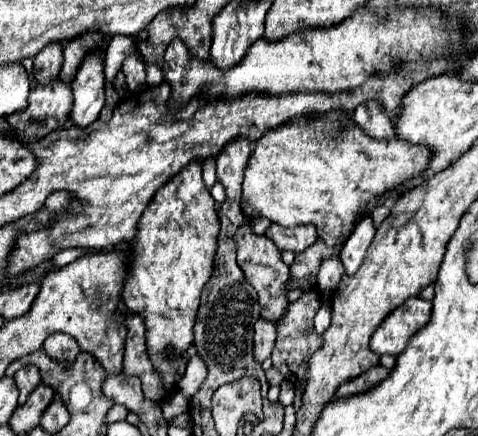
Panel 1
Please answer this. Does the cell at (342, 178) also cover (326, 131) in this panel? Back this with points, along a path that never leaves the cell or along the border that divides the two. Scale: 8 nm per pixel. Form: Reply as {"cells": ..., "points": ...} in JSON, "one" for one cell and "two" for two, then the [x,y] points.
{"cells":"one","points":[[325,154]]}

